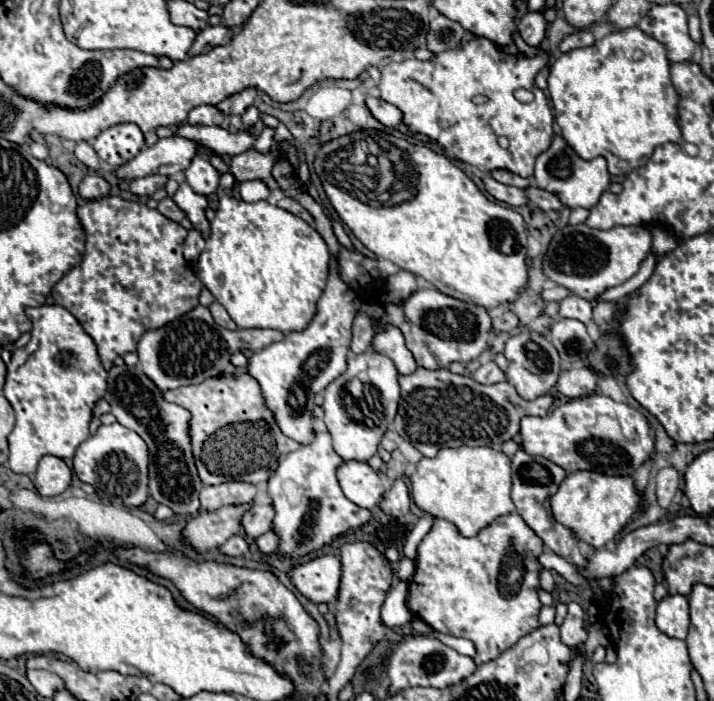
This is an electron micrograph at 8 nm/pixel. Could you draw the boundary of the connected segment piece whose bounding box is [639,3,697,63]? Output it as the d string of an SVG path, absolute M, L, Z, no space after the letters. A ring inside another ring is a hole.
M651 5L649 13L639 21L639 29L663 43L669 61L689 61L695 55L695 43L687 31L687 13L679 5Z

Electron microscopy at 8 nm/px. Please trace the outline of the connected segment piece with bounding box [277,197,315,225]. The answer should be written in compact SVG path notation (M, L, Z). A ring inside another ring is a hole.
M281 197L281 199L277 201L277 205L279 205L281 209L285 209L285 211L289 211L289 213L301 217L301 219L305 219L309 225L315 223L313 217L309 215L309 211L305 211L305 207L301 207L301 205L299 205L295 199L291 199L291 197Z

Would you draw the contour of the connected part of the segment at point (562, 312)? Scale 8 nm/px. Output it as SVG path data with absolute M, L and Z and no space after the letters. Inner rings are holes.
M569 295L559 303L559 317L573 317L583 323L589 323L591 315L593 315L593 303L577 295Z

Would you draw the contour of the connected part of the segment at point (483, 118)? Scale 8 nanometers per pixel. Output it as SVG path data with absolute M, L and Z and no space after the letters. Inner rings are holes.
M479 37L465 45L459 45L457 49L437 53L429 61L406 59L399 63L389 62L386 66L384 61L381 61L379 89L381 89L383 101L387 101L403 111L403 123L413 133L421 133L433 141L441 141L445 147L445 155L449 159L469 163L481 171L507 169L521 177L533 177L533 167L535 167L537 155L547 151L549 143L553 139L553 115L547 105L547 97L541 89L535 87L535 75L547 65L547 61L549 61L549 55L543 49L539 49L539 53L535 57L525 57L521 53L509 55L509 53L501 51L493 41ZM519 87L531 91L535 95L535 99L531 103L519 103L513 97L515 89L519 89ZM499 137L509 139L507 149L503 149L497 143Z

